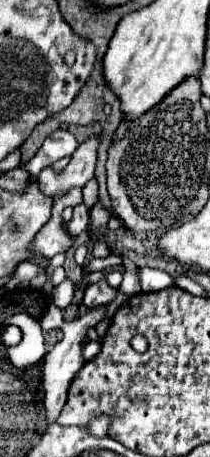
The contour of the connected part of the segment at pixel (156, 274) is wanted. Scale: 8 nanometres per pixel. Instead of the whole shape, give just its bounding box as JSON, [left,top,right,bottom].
[137,267,175,293]

